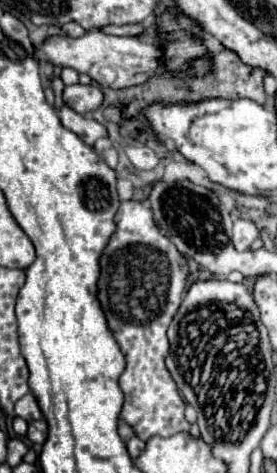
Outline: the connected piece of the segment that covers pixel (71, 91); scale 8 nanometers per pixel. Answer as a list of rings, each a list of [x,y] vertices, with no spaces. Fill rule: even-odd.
[[[68,85],[64,87],[64,103],[72,107],[76,113],[88,113],[100,107],[102,103],[102,91],[94,85]]]

